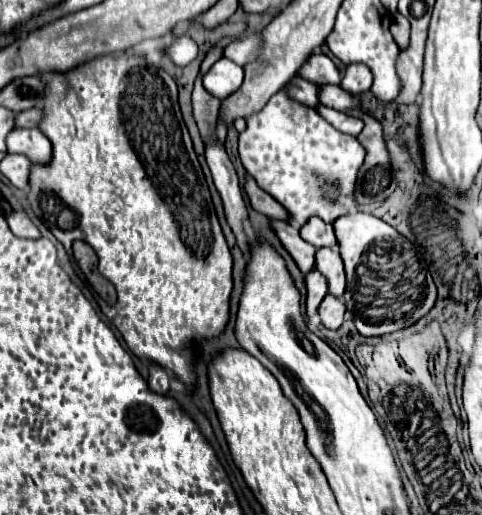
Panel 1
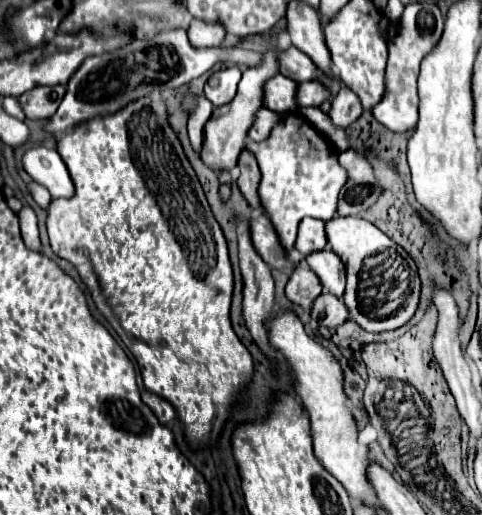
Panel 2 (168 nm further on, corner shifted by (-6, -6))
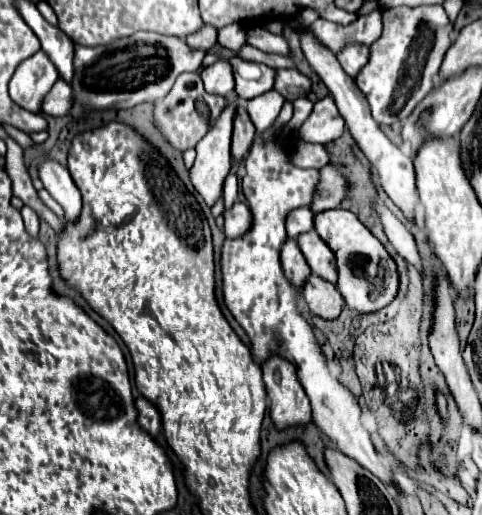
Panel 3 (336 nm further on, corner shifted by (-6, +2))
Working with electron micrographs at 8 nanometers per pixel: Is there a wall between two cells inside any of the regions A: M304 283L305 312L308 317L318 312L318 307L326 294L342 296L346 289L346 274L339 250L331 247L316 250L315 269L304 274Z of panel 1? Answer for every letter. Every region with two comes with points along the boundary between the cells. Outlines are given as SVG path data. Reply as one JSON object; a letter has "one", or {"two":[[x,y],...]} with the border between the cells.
{"A":{"two":[[315,267],[326,279],[329,292]]}}

